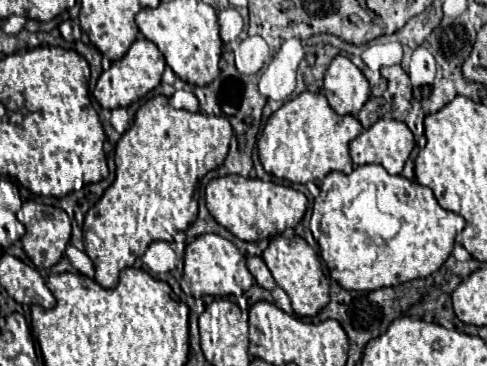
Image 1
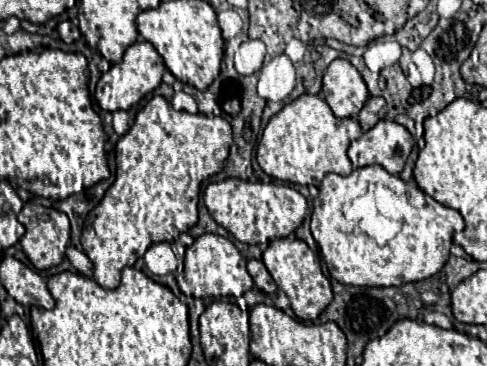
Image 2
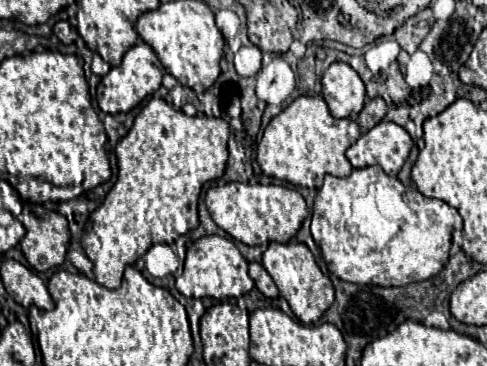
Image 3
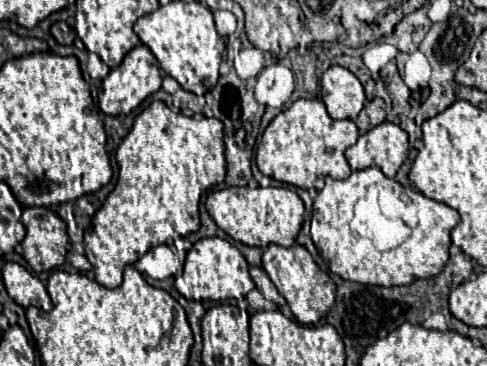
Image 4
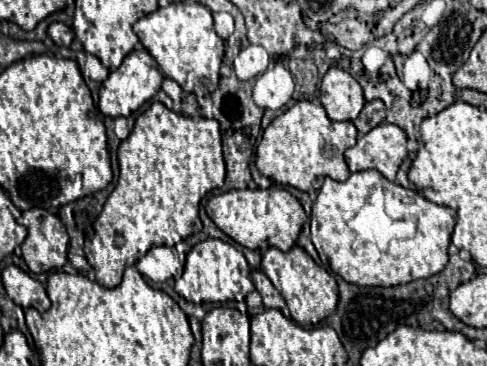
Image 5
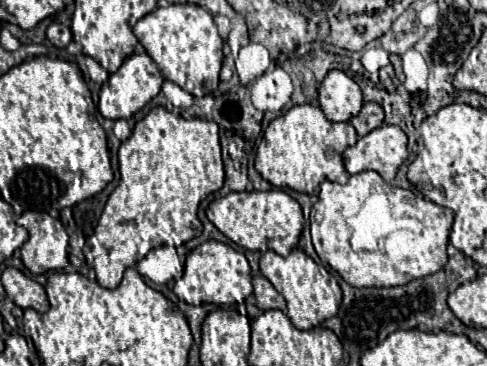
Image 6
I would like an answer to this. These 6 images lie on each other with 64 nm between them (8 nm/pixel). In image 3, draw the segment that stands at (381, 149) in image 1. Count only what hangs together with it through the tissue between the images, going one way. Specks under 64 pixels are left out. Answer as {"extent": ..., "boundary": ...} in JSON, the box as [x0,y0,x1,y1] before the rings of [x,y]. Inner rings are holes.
{"extent":[346,120,412,176],"boundary":[[[382,120],[372,130],[362,134],[348,148],[346,156],[354,168],[378,164],[386,174],[396,176],[410,154],[410,148],[412,148],[410,134],[402,126],[390,120]]]}

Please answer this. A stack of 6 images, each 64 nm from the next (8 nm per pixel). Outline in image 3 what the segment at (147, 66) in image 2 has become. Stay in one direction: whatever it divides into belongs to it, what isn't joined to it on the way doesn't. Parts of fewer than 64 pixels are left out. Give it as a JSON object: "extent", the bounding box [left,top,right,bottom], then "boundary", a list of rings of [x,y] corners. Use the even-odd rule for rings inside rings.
{"extent":[98,44,162,114],"boundary":[[[134,44],[122,58],[122,64],[112,68],[106,76],[100,80],[98,88],[98,106],[106,114],[118,114],[118,112],[130,112],[134,106],[138,106],[148,94],[156,92],[162,84],[162,64],[156,56],[156,52],[146,44]]]}

